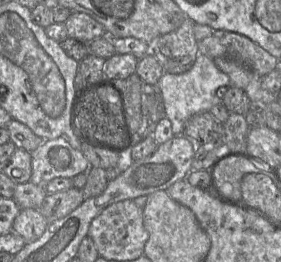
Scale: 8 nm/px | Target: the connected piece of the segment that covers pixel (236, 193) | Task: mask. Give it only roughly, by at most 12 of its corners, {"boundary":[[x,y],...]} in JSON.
{"boundary":[[226,155],[213,167],[217,188],[243,201],[242,181],[262,163]]}

